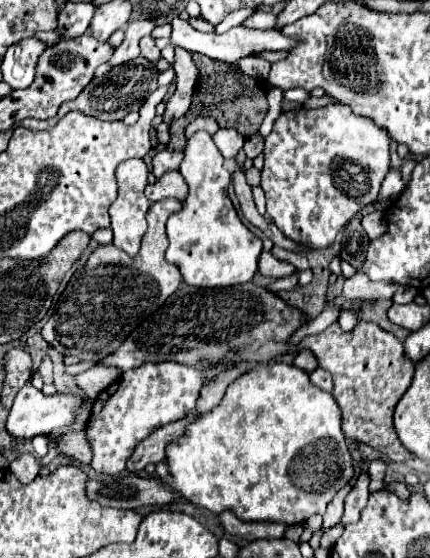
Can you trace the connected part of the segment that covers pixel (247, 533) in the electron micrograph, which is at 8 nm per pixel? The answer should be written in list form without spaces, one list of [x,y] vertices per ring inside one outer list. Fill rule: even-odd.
[[[230,511],[220,513],[220,525],[236,539],[254,541],[254,539],[280,539],[286,533],[286,525],[282,523],[246,523],[234,517]]]

